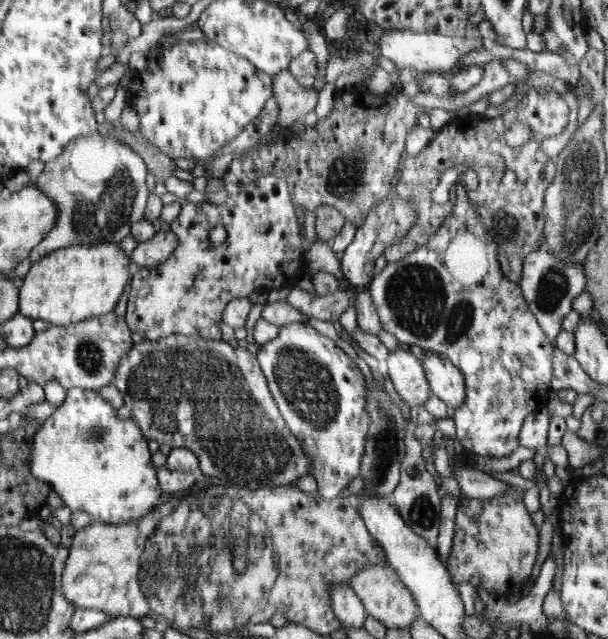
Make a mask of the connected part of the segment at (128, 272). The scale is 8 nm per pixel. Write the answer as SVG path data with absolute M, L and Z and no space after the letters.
M121 243L97 245L72 245L51 252L38 262L32 262L27 275L19 286L19 312L32 320L46 320L54 326L66 326L90 317L108 314L116 308L126 284L130 283L134 271L131 255L127 255Z

